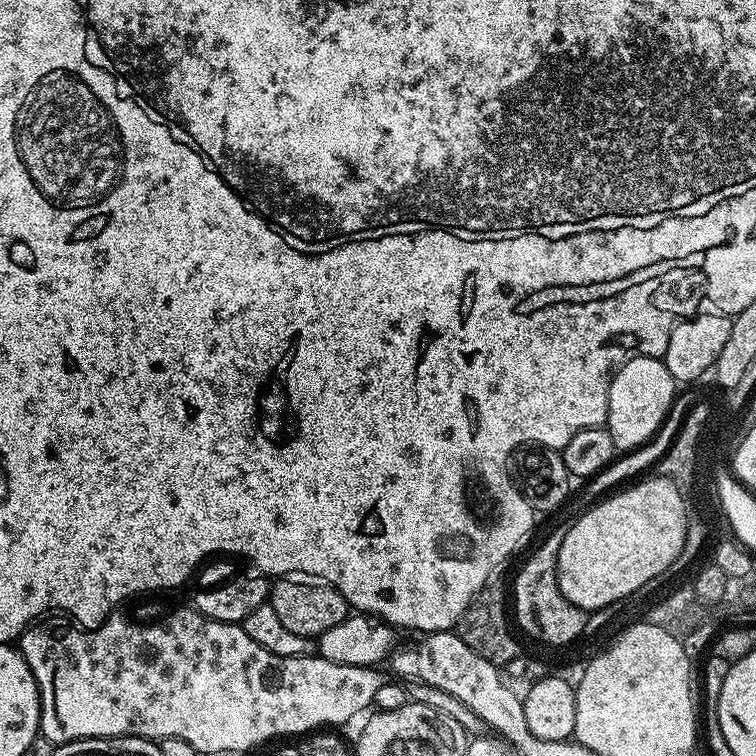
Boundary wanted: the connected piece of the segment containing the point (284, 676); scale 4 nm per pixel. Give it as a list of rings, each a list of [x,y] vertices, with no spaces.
[[[189,606],[180,616],[172,616],[164,628],[132,628],[132,624],[124,624],[124,620],[116,620],[116,624],[108,624],[104,632],[99,630],[75,630],[65,636],[55,636],[52,632],[32,626],[20,633],[18,650],[36,679],[40,691],[40,730],[39,735],[49,740],[49,745],[67,744],[69,740],[94,740],[109,736],[141,736],[143,740],[162,741],[173,736],[190,742],[190,746],[198,754],[204,752],[244,752],[271,736],[296,736],[323,729],[323,724],[344,724],[355,718],[359,712],[367,713],[376,703],[378,690],[386,682],[385,677],[376,673],[375,667],[363,668],[338,662],[326,662],[319,654],[303,656],[276,656],[270,650],[258,646],[250,634],[240,624],[223,624],[217,620],[206,618],[195,608]]]

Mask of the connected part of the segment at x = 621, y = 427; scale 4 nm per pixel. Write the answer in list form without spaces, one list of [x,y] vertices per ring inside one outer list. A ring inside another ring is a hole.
[[[639,356],[628,360],[622,367],[616,369],[610,390],[608,391],[608,423],[606,425],[610,438],[614,438],[617,453],[627,454],[634,448],[641,448],[647,440],[656,435],[660,425],[664,423],[665,416],[672,409],[672,401],[677,399],[678,382],[666,370],[663,359],[654,356]]]

